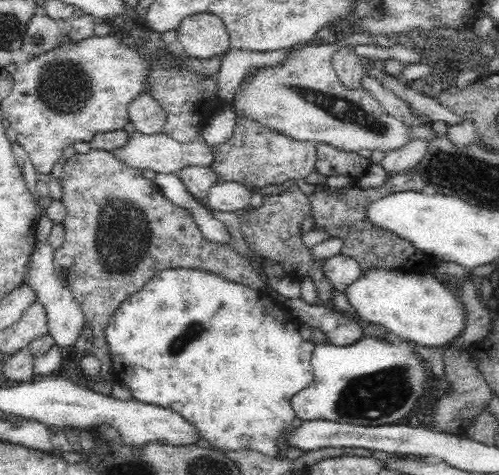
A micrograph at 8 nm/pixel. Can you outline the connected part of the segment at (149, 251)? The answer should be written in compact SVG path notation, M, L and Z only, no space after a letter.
M91 148L87 154L76 153L71 158L67 159L67 161L63 164L63 171L62 180L60 180L59 183L62 185L63 193L61 201L67 208L67 215L65 216L64 222L62 222L62 225L64 225L65 228L65 241L62 243L62 250L55 250L54 264L55 266L64 266L64 268L68 270L68 275L66 276L67 287L72 291L72 294L75 296L75 299L80 305L80 308L85 316L85 323L92 327L94 348L92 348L92 350L89 352L96 354L102 363L102 370L98 378L96 378L96 382L92 386L92 390L96 391L96 393L100 393L104 396L111 395L111 382L115 380L112 378L112 376L110 376L112 371L111 353L108 352L108 343L104 338L104 331L113 314L113 311L116 310L116 307L120 306L120 303L122 303L123 300L126 300L129 296L132 296L132 294L138 292L140 288L142 288L144 284L148 282L148 280L150 280L153 276L156 276L159 272L172 268L192 268L213 272L218 276L224 277L226 280L243 284L244 286L250 288L267 290L267 281L262 280L262 277L254 270L252 265L250 265L250 261L248 259L237 253L232 246L212 244L211 241L209 241L202 234L200 227L198 224L196 224L196 221L193 220L192 215L190 215L185 208L177 207L173 202L170 202L170 200L158 192L158 190L154 187L153 182L144 178L143 172L137 172L136 169L128 167L127 164L124 164L123 161L112 155L111 152L94 150Z

